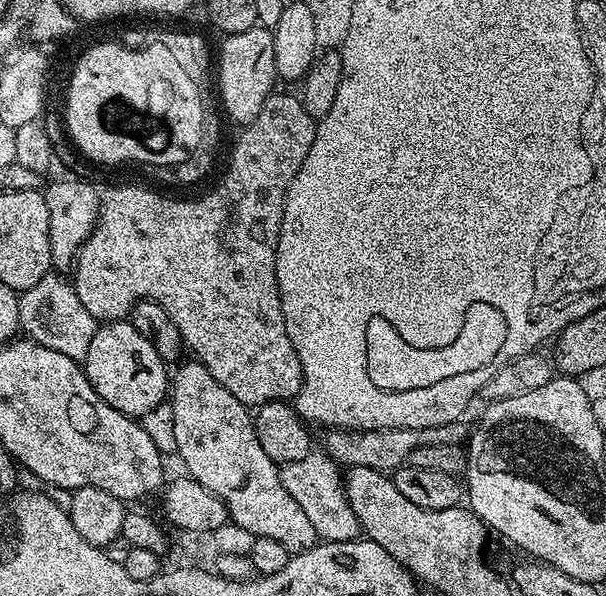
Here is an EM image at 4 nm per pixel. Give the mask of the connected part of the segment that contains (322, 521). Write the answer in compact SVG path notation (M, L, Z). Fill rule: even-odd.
M311 450L304 458L300 458L300 462L281 465L280 471L284 490L288 490L288 494L292 494L293 500L300 505L300 510L304 510L308 522L312 522L312 530L316 530L319 541L344 542L359 539L358 519L346 499L343 473L325 451Z

